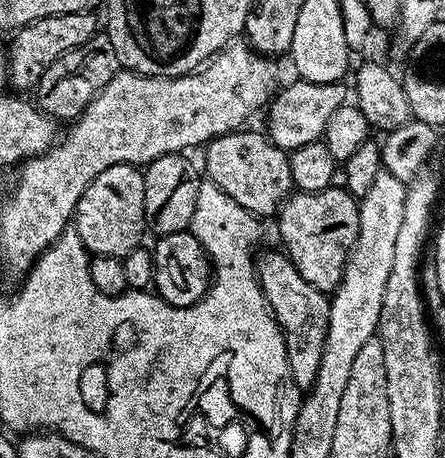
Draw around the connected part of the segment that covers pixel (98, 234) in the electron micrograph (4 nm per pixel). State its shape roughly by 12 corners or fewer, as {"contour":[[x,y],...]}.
{"contour":[[119,163],[76,202],[74,230],[93,256],[141,246],[144,172]]}

